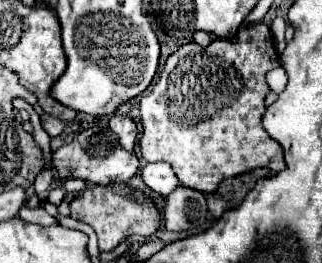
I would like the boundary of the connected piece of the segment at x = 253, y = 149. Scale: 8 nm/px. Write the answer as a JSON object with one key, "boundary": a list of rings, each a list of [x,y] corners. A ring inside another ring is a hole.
{"boundary":[[[259,22],[255,24],[255,28],[241,28],[237,38],[235,40],[213,40],[207,48],[195,44],[195,42],[189,42],[185,46],[181,46],[175,54],[171,54],[167,58],[167,64],[159,76],[159,82],[153,86],[151,94],[145,94],[141,98],[141,104],[139,104],[139,112],[141,112],[141,124],[143,124],[143,136],[139,140],[139,146],[141,146],[141,152],[143,152],[143,158],[147,162],[167,162],[171,164],[171,168],[175,170],[177,178],[179,178],[179,184],[181,186],[187,186],[187,188],[193,188],[193,190],[199,190],[203,194],[209,194],[217,188],[217,184],[223,180],[223,178],[231,178],[231,176],[237,176],[237,174],[243,174],[243,172],[249,172],[253,168],[269,168],[273,172],[279,172],[285,168],[285,160],[283,160],[283,148],[277,144],[277,140],[273,140],[265,128],[261,128],[261,116],[265,112],[265,96],[269,92],[269,86],[265,82],[265,74],[271,70],[271,68],[277,68],[279,66],[279,54],[275,50],[275,42],[273,42],[273,36],[271,36],[271,30],[267,24]]]}

